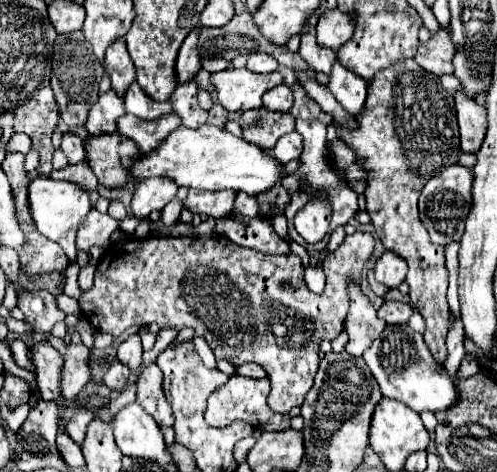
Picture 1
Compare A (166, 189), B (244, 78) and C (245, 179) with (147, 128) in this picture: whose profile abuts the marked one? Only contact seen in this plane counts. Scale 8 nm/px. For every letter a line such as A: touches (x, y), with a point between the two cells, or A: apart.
A: apart
B: apart
C: touches (162, 141)

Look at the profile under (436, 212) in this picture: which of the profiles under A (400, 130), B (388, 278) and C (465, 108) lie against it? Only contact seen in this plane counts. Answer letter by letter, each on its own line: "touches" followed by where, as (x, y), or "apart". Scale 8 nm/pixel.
A: touches (419, 196)
B: apart
C: touches (469, 153)

